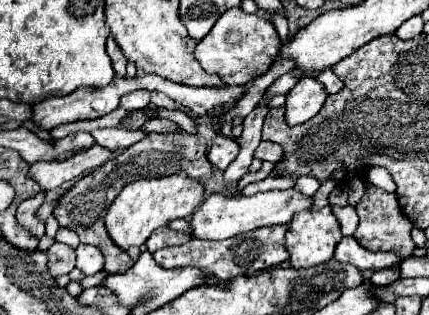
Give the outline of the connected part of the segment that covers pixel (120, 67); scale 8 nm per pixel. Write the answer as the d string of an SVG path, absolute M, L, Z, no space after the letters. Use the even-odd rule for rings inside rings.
M112 37L108 39L106 47L108 47L108 55L110 55L110 59L112 59L112 65L114 65L116 75L124 77L124 75L126 75L126 63L128 63L128 59L126 59L124 53L118 49L118 43L116 43Z

